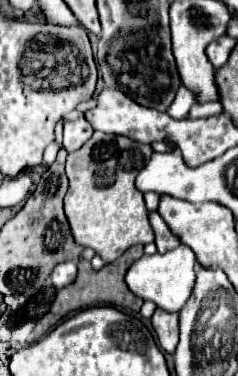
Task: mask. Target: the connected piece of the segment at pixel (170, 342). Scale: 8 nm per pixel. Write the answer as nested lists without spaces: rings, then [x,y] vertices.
[[[156,310],[152,316],[152,326],[156,330],[162,350],[166,350],[168,354],[174,354],[178,346],[178,314]]]

